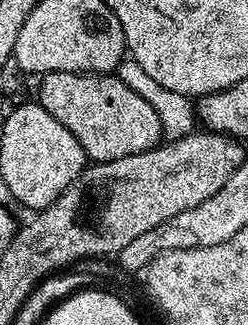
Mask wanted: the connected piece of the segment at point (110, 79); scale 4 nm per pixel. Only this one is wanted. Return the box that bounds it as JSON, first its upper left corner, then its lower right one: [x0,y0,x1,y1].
[38,71,162,162]

